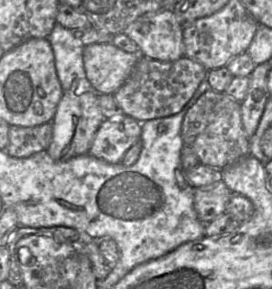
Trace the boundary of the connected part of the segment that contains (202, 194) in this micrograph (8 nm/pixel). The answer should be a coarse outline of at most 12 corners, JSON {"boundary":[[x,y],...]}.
{"boundary":[[223,181],[194,190],[207,224],[224,214],[234,193]]}

